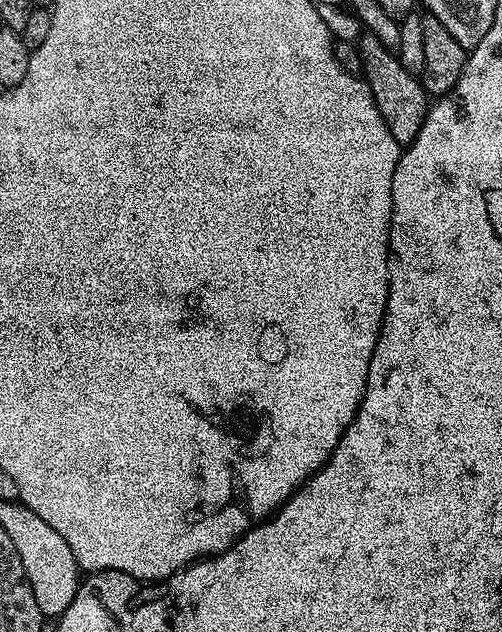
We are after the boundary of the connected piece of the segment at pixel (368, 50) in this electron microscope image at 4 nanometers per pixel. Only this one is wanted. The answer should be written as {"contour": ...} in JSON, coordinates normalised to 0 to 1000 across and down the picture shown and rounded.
{"contour":[[[727,54],[727,59],[715,63],[715,74],[723,125],[735,134],[771,206],[779,206],[779,218],[787,218],[787,225],[801,231],[821,228],[843,199],[849,180],[855,179],[859,169],[855,147],[849,146],[837,125],[825,116],[811,112],[797,93],[777,78],[767,76],[763,66],[755,66],[755,60]]]}

